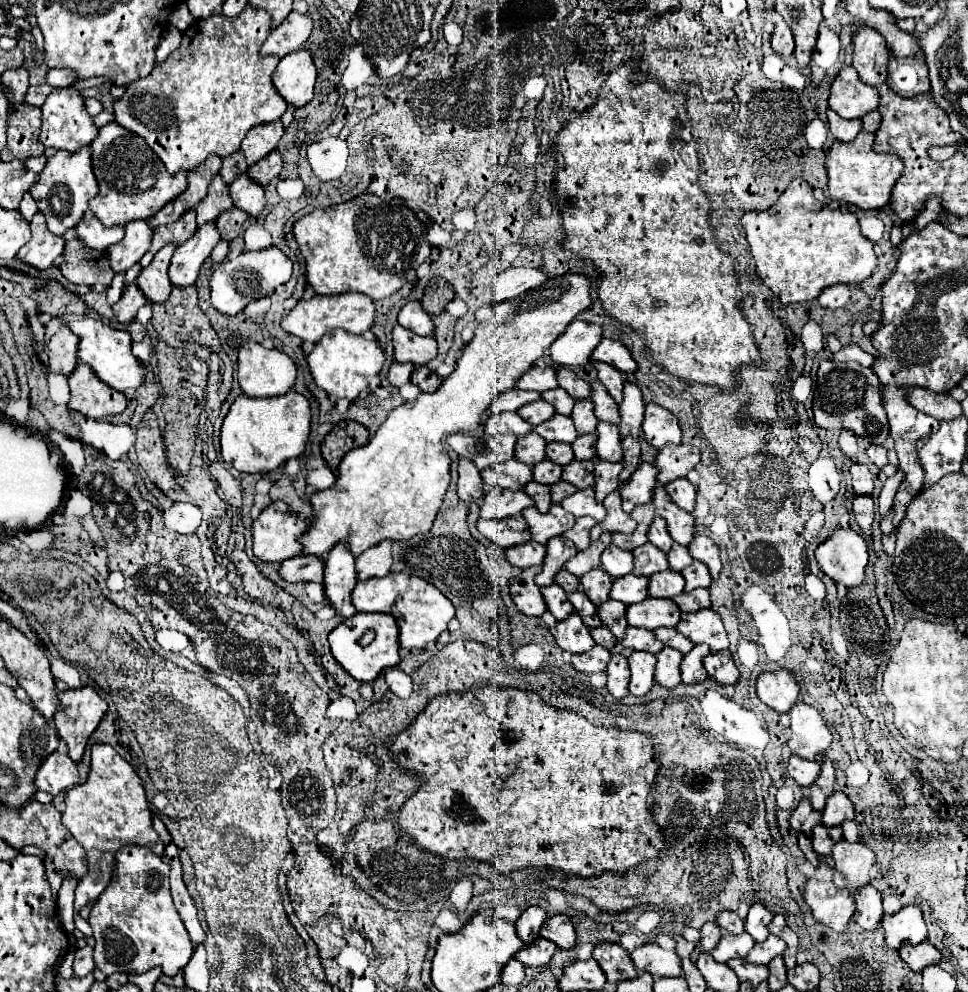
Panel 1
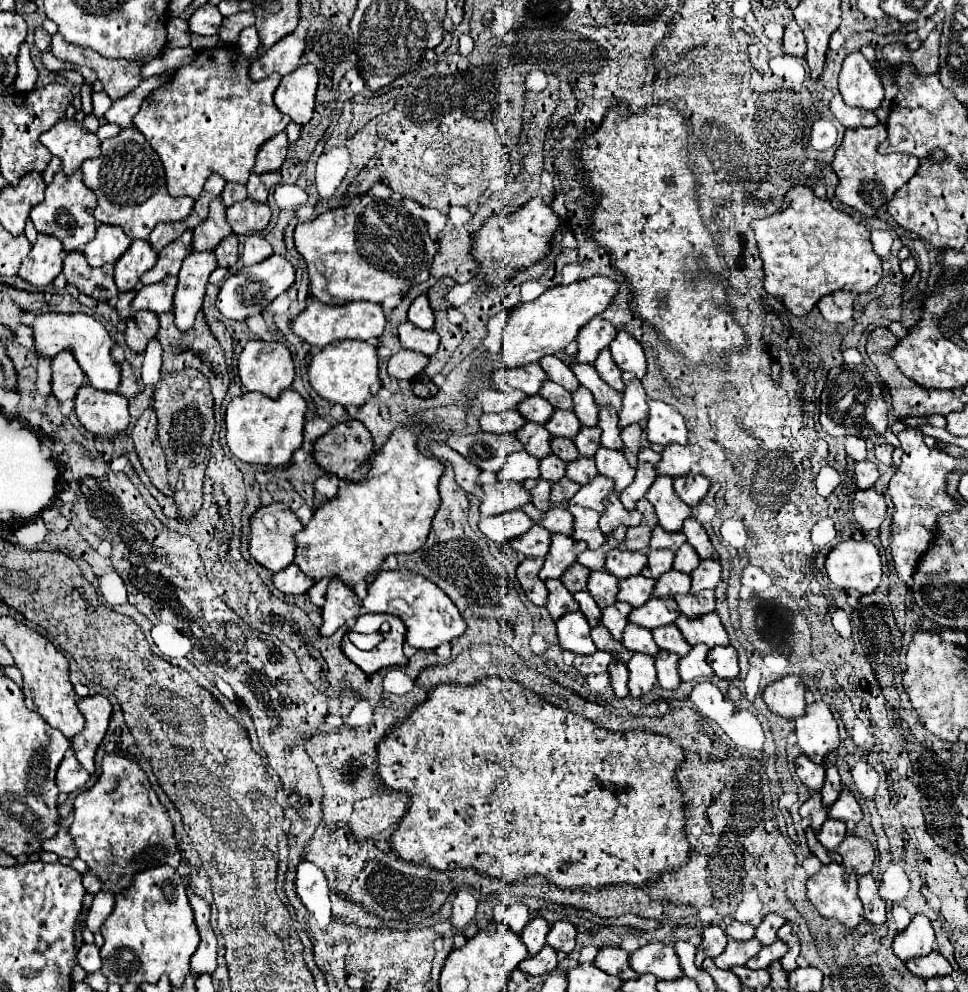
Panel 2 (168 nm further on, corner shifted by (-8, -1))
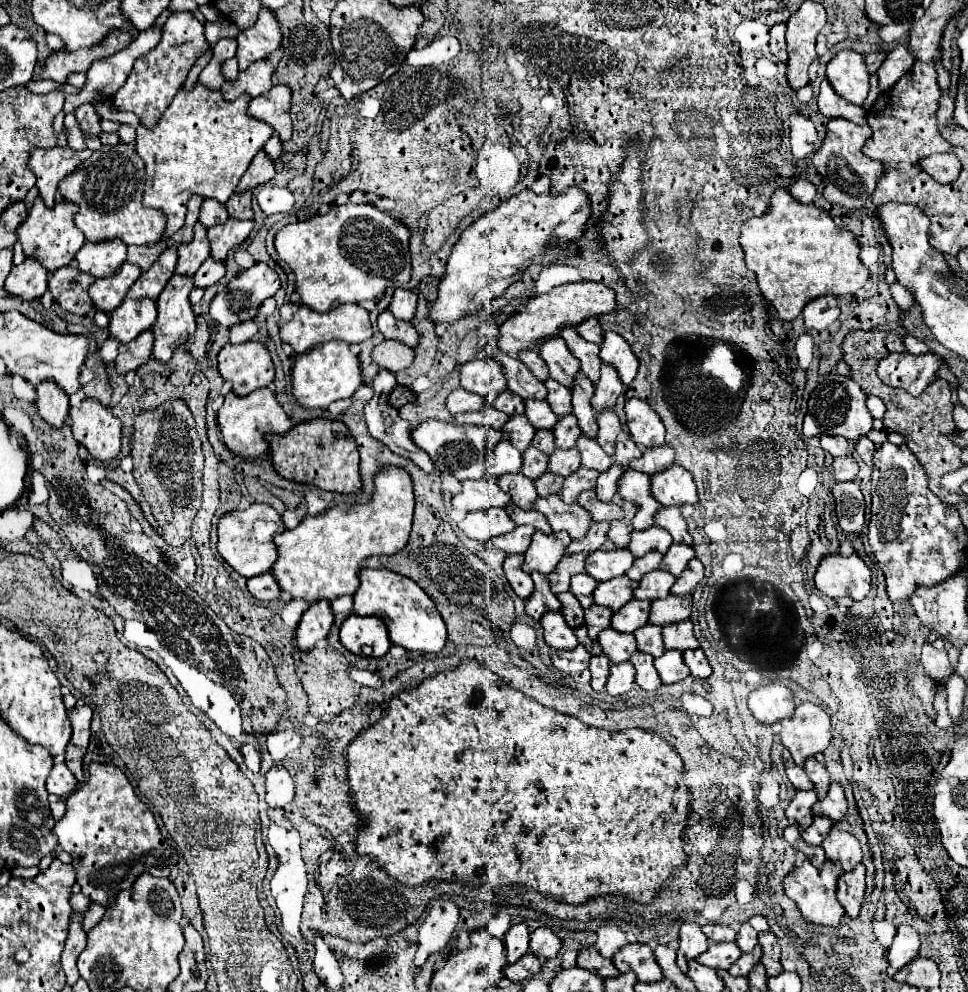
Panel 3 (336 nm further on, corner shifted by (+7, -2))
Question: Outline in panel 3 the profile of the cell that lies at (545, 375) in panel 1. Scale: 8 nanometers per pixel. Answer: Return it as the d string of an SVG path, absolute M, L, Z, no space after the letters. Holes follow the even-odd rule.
M470 360L460 368L460 384L464 390L480 394L486 398L488 394L506 392L506 376L504 368L496 364L496 360Z

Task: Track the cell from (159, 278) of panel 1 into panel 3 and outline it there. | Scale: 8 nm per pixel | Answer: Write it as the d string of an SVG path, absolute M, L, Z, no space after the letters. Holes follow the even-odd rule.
M128 300L110 314L110 336L118 338L118 342L134 340L142 330L152 328L156 320L156 300Z

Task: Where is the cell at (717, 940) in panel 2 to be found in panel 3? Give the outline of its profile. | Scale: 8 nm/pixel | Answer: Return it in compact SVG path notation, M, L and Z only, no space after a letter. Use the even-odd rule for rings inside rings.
M682 924L680 928L680 954L684 954L688 960L698 958L708 948L708 938L704 936L702 928L698 924Z

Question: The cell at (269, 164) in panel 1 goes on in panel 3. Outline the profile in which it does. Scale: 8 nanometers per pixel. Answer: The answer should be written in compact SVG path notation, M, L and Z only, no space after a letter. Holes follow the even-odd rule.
M244 190L240 194L232 194L230 200L226 202L230 218L238 218L238 220L246 218L246 220L250 220L254 216L250 200L252 200L252 190Z

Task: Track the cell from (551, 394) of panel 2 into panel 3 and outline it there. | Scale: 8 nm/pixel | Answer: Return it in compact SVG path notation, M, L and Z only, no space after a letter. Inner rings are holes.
M490 340L486 344L486 354L488 358L494 358L498 364L504 366L504 372L508 376L508 390L518 394L522 400L528 400L528 398L534 398L534 400L544 400L548 394L548 390L544 388L544 384L540 380L534 378L534 374L518 360L518 358L512 358L504 352L498 350L496 346L496 340Z

